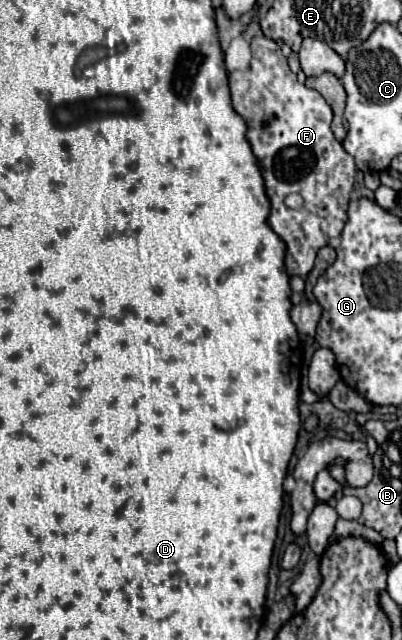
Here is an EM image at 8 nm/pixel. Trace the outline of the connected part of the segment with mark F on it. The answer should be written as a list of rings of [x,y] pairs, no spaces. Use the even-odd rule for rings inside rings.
[[[254,37],[250,43],[250,49],[252,49],[252,61],[248,69],[230,73],[232,107],[246,121],[246,127],[248,127],[246,139],[252,147],[252,153],[258,159],[258,169],[262,173],[266,195],[270,199],[268,225],[286,243],[286,257],[284,257],[286,271],[288,275],[306,277],[308,271],[314,267],[316,251],[328,245],[330,239],[338,239],[344,229],[348,201],[354,187],[354,177],[356,177],[356,167],[354,167],[354,159],[346,155],[344,147],[334,139],[330,131],[332,109],[328,107],[328,103],[322,99],[318,91],[312,91],[306,85],[298,83],[296,75],[290,71],[288,61],[282,55],[276,41],[268,37]],[[290,193],[302,195],[304,205],[300,209],[290,209],[284,205],[284,199]]]

